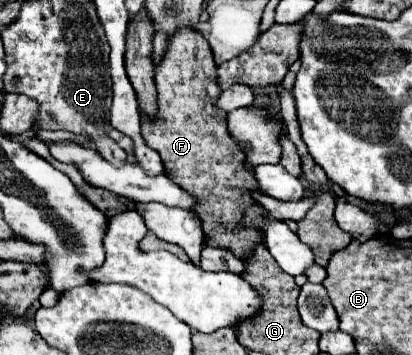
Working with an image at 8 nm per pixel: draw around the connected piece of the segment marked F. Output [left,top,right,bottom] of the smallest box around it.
[141,28,263,260]

